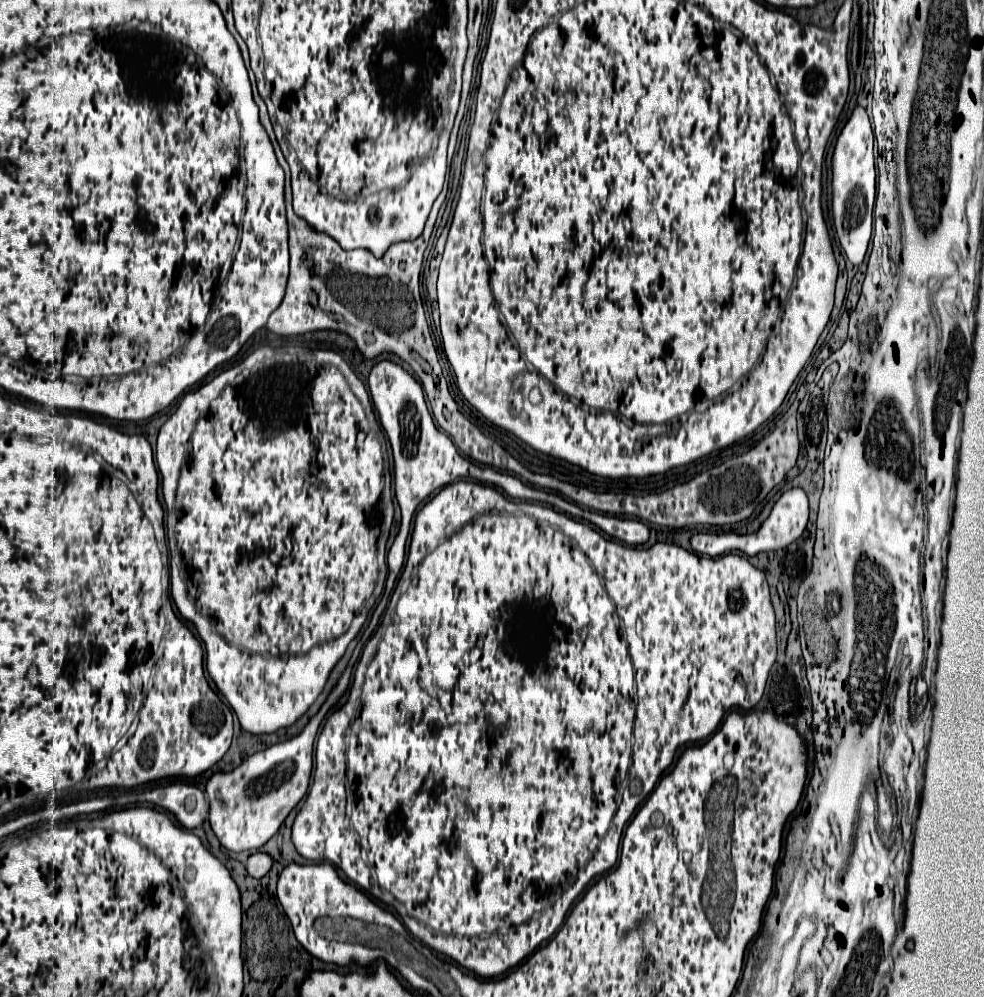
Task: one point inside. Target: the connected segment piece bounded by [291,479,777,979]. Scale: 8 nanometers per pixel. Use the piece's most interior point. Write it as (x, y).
(522, 717)

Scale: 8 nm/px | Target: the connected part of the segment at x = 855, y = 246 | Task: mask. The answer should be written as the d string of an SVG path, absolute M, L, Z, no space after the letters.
M855 107L843 131L837 137L831 157L833 187L833 229L835 237L853 265L861 265L871 239L871 213L875 205L875 165L873 165L873 133L863 107Z

